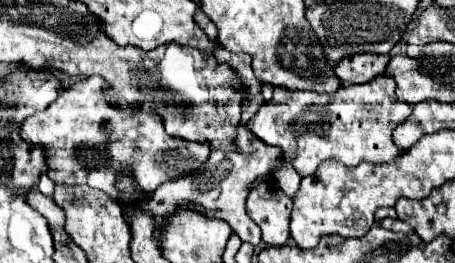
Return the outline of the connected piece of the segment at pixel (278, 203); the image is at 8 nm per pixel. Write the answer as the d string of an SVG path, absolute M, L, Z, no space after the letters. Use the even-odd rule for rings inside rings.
M269 177L247 197L247 215L261 227L267 245L285 245L293 201Z

